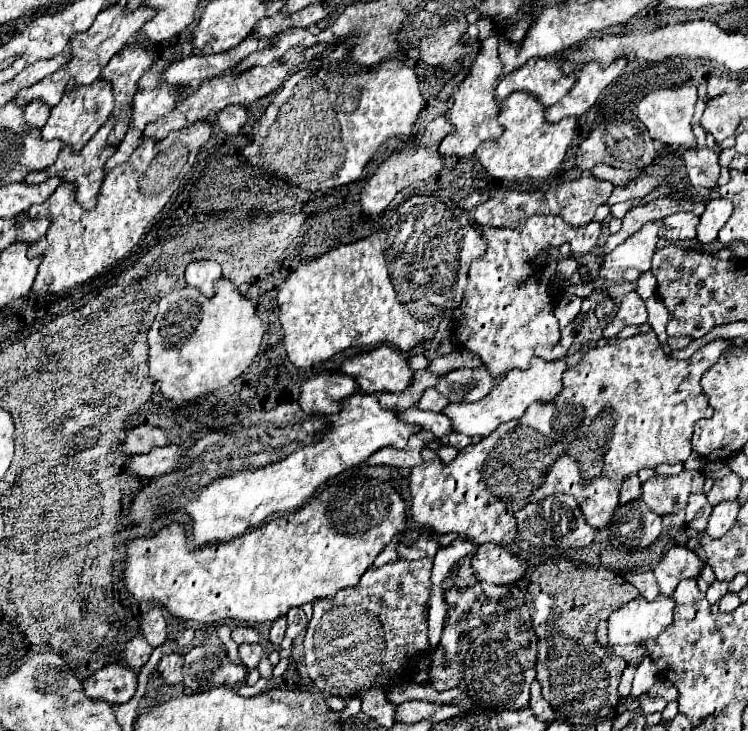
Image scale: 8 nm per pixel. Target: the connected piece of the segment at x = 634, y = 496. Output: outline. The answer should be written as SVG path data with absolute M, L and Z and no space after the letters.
M632 474L632 476L628 476L626 480L624 480L624 484L622 484L622 488L620 488L620 504L628 504L628 502L636 502L636 500L640 500L640 490L642 490L642 482L638 480L638 476L636 474Z

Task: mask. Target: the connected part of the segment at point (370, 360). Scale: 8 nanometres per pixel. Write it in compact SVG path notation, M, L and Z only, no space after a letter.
M380 346L344 360L340 372L350 374L364 394L376 394L382 390L400 392L410 384L414 374L408 368L408 360L388 346Z

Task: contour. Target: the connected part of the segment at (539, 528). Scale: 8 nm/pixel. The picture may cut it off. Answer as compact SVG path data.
M554 494L536 504L524 506L524 510L520 510L516 514L520 538L532 542L538 548L542 548L542 546L544 548L566 546L566 548L576 548L576 550L588 548L596 540L598 530L588 526L588 522L584 522L584 514L580 514L580 510L574 506L578 506L578 502L568 494Z

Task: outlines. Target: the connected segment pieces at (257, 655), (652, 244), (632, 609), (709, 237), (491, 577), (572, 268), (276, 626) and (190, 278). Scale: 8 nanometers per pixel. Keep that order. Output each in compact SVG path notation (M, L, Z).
M242 644L240 646L240 660L248 670L258 668L262 656L268 656L268 650L262 644Z
M648 222L642 226L638 234L616 246L610 254L606 254L602 268L598 272L604 280L620 280L628 268L636 268L640 272L650 270L650 260L660 240L658 232L664 228L662 222Z
M660 594L654 602L630 600L608 616L608 646L642 644L672 624L674 600Z
M714 198L706 204L704 214L700 216L700 224L698 224L698 242L714 242L718 238L718 232L724 228L724 224L728 222L732 214L732 202L724 200L724 198Z
M480 544L472 554L472 570L480 582L490 584L512 584L526 572L526 562L518 556L512 556L506 548L496 544Z
M574 258L562 259L558 262L556 275L563 278L569 279L578 270L578 263Z
M278 618L270 628L270 642L280 644L284 640L284 632L286 632L286 618Z
M202 260L202 262L192 262L186 268L186 282L192 288L198 288L204 296L214 294L214 282L220 278L220 264L212 260Z

